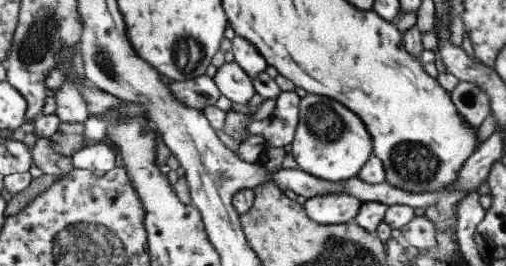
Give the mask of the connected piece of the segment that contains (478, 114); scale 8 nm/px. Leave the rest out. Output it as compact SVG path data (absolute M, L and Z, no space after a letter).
M459 81L451 91L451 103L473 130L490 114L489 97L467 81Z

